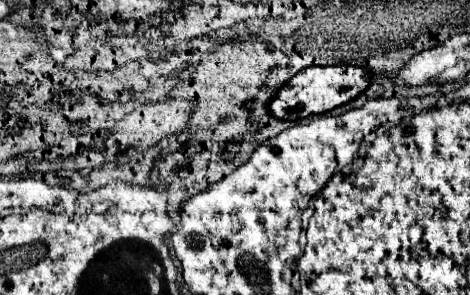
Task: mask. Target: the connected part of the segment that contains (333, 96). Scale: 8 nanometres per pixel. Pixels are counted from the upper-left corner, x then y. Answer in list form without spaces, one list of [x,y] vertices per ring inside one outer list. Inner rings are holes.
[[[310,66],[298,72],[284,88],[278,90],[276,98],[270,102],[270,112],[272,116],[280,120],[302,120],[312,114],[324,114],[330,112],[336,106],[342,106],[354,98],[358,98],[370,84],[372,84],[372,72],[358,68],[358,66]]]

